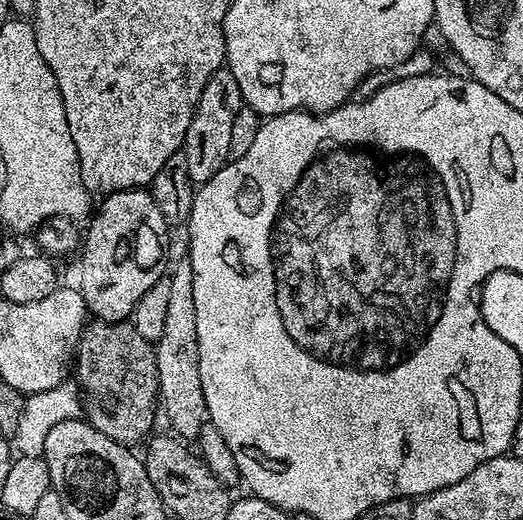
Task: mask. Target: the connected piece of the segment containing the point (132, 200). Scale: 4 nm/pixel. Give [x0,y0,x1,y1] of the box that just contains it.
[78,188,170,322]

